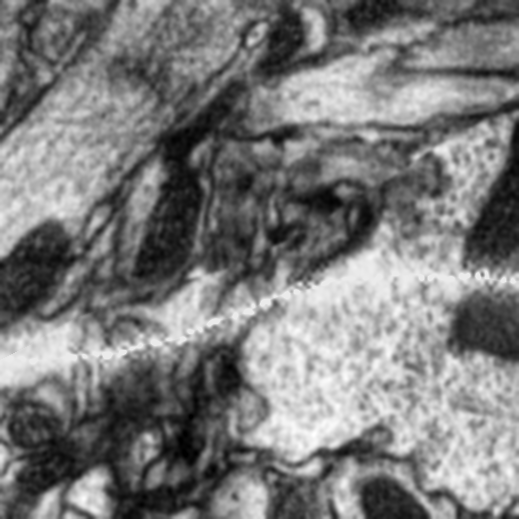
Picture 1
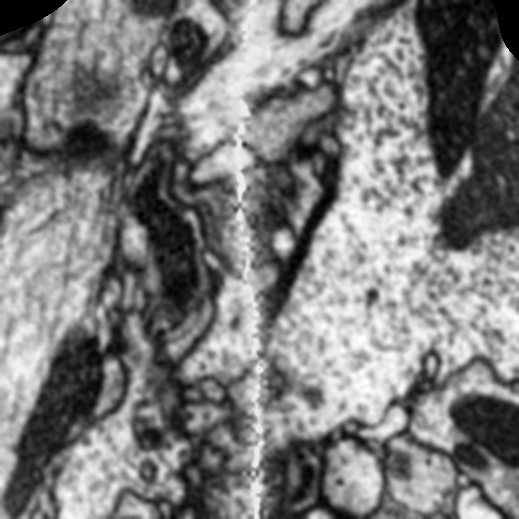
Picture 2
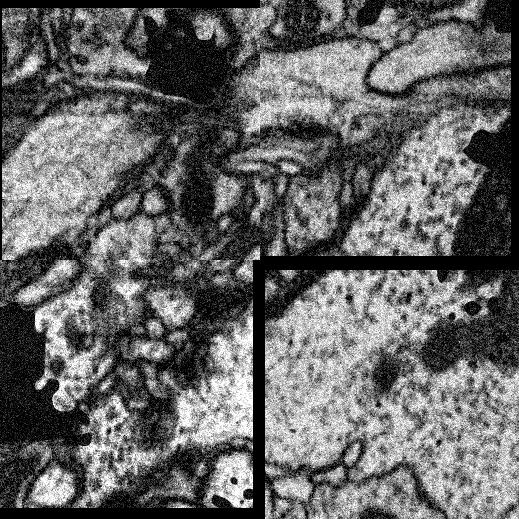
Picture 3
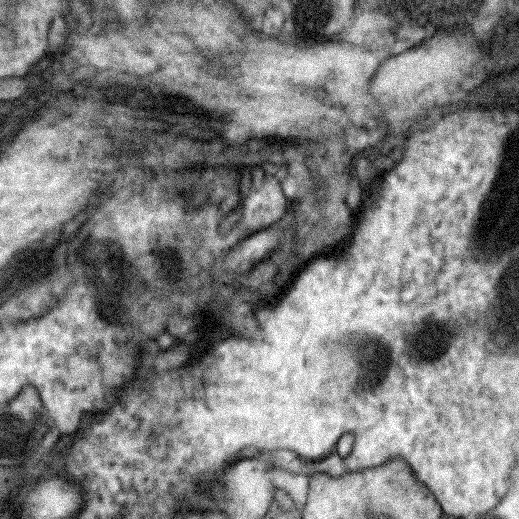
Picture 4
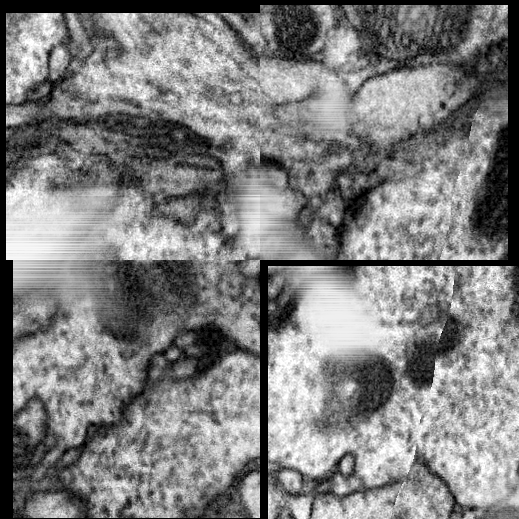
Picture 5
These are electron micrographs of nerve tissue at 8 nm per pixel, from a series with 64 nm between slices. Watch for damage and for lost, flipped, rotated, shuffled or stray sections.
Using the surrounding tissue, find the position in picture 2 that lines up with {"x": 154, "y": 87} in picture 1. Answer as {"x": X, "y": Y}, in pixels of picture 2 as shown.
{"x": 95, "y": 157}

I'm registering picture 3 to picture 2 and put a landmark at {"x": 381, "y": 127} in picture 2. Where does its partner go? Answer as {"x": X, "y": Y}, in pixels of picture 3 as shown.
{"x": 417, "y": 208}

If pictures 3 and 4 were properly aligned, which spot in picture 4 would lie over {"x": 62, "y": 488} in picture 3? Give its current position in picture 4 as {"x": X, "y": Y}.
{"x": 69, "y": 499}

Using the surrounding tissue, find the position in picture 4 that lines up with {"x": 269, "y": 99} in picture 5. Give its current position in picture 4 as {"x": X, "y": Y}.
{"x": 285, "y": 80}

